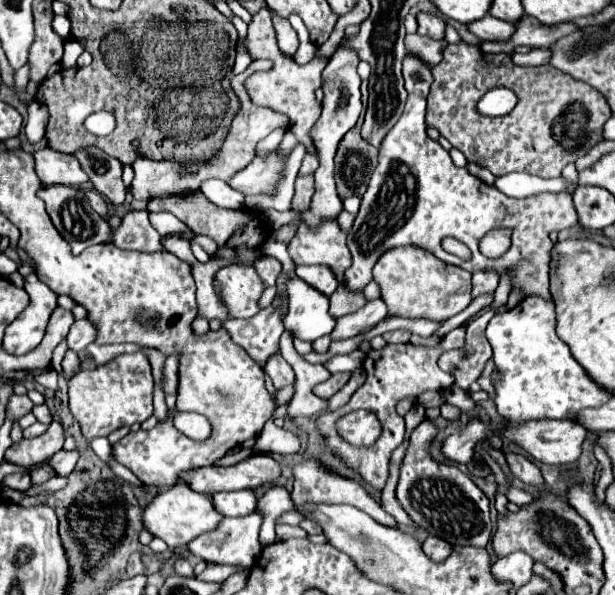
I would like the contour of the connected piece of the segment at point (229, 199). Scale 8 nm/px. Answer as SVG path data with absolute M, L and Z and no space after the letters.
M209 179L201 185L201 193L215 205L227 207L227 209L241 209L245 203L245 195L235 189L231 189L225 181L219 179Z

